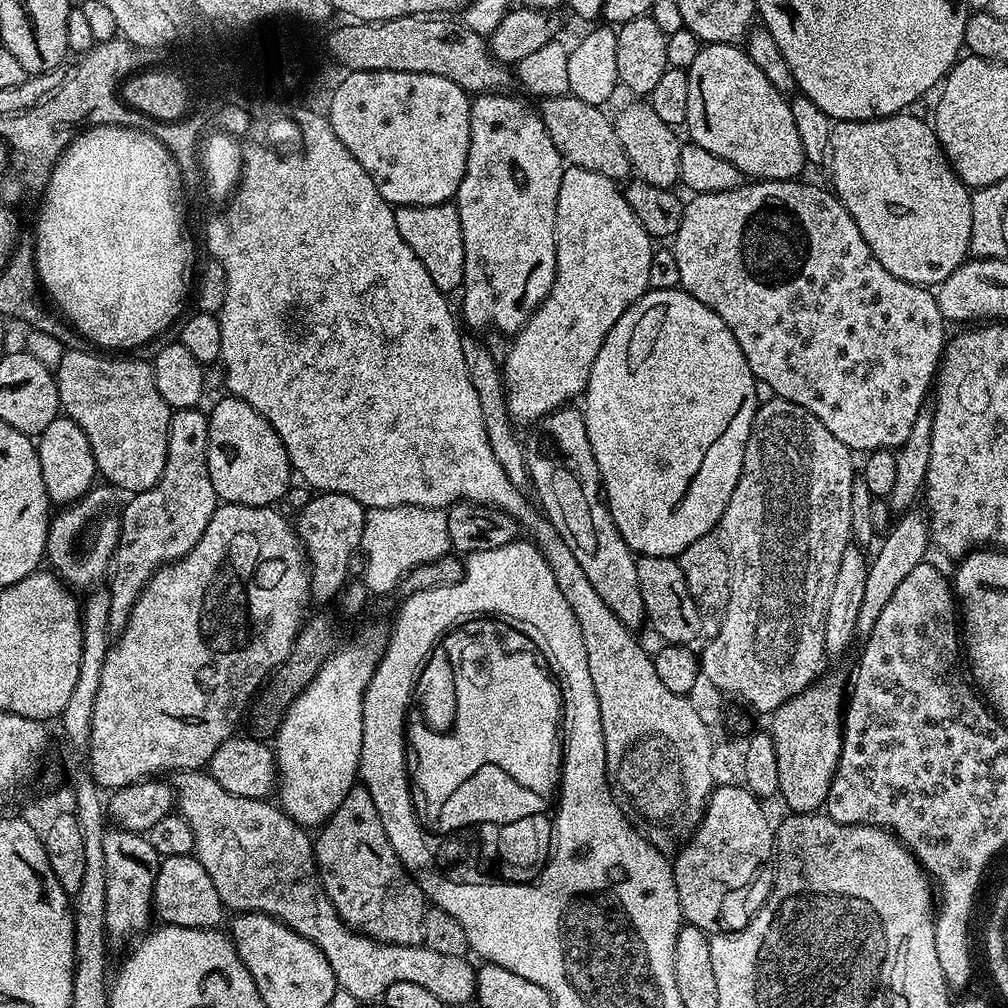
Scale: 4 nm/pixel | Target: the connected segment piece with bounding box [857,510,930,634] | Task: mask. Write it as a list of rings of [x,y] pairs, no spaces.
[[[909,510],[899,517],[896,525],[894,523],[887,529],[886,535],[880,541],[880,549],[876,552],[876,557],[871,557],[866,574],[866,591],[863,599],[863,608],[859,611],[859,622],[857,631],[866,634],[878,622],[878,614],[890,602],[894,590],[898,590],[898,585],[914,566],[925,563],[924,556],[930,549],[930,534],[927,530],[927,517],[923,511]]]

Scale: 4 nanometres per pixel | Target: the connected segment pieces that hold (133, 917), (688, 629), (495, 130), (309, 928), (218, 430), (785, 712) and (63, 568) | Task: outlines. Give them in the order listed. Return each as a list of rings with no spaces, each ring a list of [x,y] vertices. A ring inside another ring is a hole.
[[[119,826],[107,829],[102,838],[102,854],[106,858],[106,920],[104,931],[113,941],[127,936],[139,937],[149,931],[154,920],[152,891],[160,869],[161,857],[150,846],[147,835],[128,832]]]
[[[640,556],[636,562],[636,569],[647,623],[652,623],[653,630],[661,636],[664,644],[695,645],[695,640],[701,639],[698,610],[694,607],[694,598],[690,598],[690,590],[686,590],[686,578],[682,578],[679,559],[670,556]]]
[[[486,92],[472,100],[466,174],[458,186],[454,203],[462,222],[464,243],[463,323],[481,330],[515,334],[528,323],[554,286],[558,186],[562,186],[566,165],[554,142],[550,142],[539,111],[516,96],[504,95],[508,94]]]
[[[204,770],[173,772],[170,783],[174,789],[174,804],[178,814],[194,834],[195,858],[206,870],[206,874],[210,874],[210,882],[218,894],[220,903],[225,909],[232,911],[233,908],[233,913],[236,914],[262,912],[266,916],[273,916],[275,920],[281,920],[290,930],[302,934],[302,938],[314,942],[314,946],[322,950],[326,962],[330,962],[330,970],[334,970],[339,991],[349,992],[357,1002],[379,1001],[384,991],[394,986],[394,982],[414,982],[430,990],[430,994],[442,998],[445,1006],[452,1004],[463,1006],[466,1002],[476,1000],[476,968],[468,965],[470,962],[468,956],[438,954],[427,948],[424,943],[414,946],[383,944],[348,927],[337,916],[316,875],[313,837],[299,824],[295,824],[284,813],[283,808],[275,803],[268,804],[267,799],[255,800],[230,794],[230,790],[222,790],[222,786],[218,786],[215,778]]]
[[[225,395],[225,400],[217,402],[208,412],[208,477],[214,482],[217,501],[225,504],[241,504],[242,506],[258,506],[267,508],[275,505],[288,492],[288,483],[294,480],[294,469],[288,461],[286,446],[282,446],[282,438],[270,426],[258,410],[242,402],[237,396]]]
[[[832,672],[821,675],[812,681],[806,690],[802,690],[794,698],[790,698],[778,710],[770,714],[772,728],[770,735],[774,742],[774,754],[778,754],[778,793],[779,799],[789,804],[796,814],[812,814],[825,807],[828,791],[838,766],[840,751],[844,745],[844,721],[842,719],[846,707],[846,680]]]
[[[93,486],[81,500],[61,507],[60,512],[51,517],[48,526],[48,550],[46,560],[51,571],[55,572],[65,585],[73,589],[91,589],[105,579],[116,545],[120,538],[121,505],[116,505],[117,489],[111,486]],[[64,540],[64,544],[63,544]],[[104,571],[106,573],[104,574]]]

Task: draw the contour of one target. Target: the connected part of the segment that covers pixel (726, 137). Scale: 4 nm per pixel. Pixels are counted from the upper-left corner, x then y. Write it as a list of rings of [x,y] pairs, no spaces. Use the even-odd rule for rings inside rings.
[[[704,44],[698,58],[686,70],[690,78],[690,99],[686,101],[687,139],[693,144],[734,162],[741,174],[756,180],[795,180],[806,168],[802,141],[794,126],[794,114],[790,114],[790,100],[780,92],[754,62],[747,52],[736,44]]]

